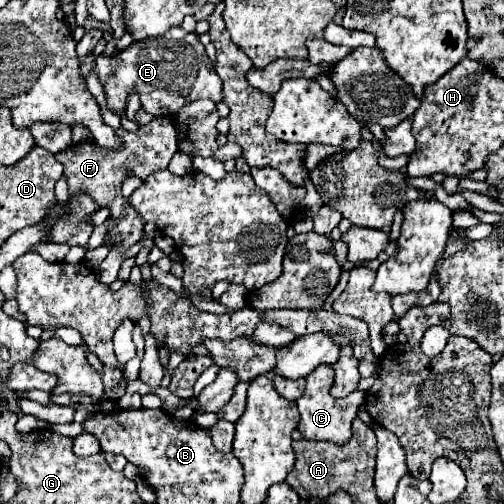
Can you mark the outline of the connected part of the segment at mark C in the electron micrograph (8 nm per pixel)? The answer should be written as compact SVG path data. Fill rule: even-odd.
M320 365L306 377L306 389L304 389L302 397L296 401L296 405L300 409L298 431L304 435L304 439L316 439L316 441L328 439L328 441L344 443L352 435L350 423L358 415L358 407L364 403L364 393L352 393L344 399L334 399L330 395L332 381L334 381L332 365Z

